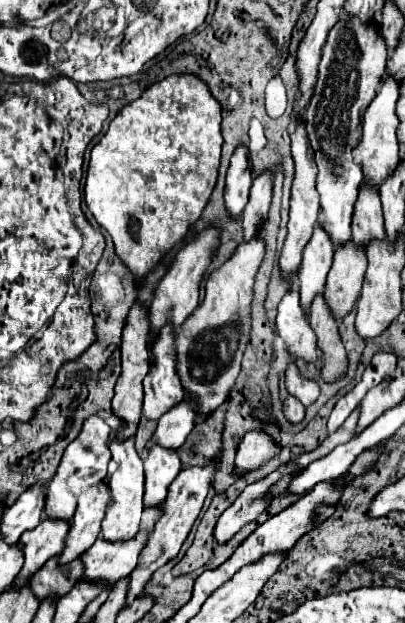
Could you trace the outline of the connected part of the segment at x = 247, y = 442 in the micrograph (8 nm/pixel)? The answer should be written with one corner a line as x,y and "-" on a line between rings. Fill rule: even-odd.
262,426
256,430
250,430
242,438
242,444
238,446
234,474
246,474
246,472
258,470
258,466
264,466
280,452
282,452
282,446

